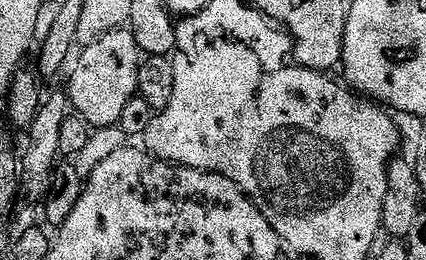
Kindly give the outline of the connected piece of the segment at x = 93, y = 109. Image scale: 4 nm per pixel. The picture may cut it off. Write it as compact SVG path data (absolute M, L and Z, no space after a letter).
M130 27L114 28L97 39L90 41L83 53L78 53L71 72L71 81L65 85L70 107L91 123L92 129L118 125L125 106L137 95L139 90L139 65L141 53L137 38Z

